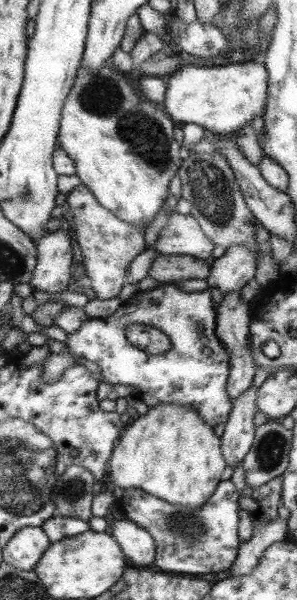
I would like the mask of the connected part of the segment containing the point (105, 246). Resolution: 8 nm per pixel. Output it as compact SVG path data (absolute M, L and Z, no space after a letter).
M78 184L66 194L64 209L72 217L75 241L79 245L85 267L86 285L94 291L96 299L117 297L121 285L125 283L125 273L131 259L144 250L144 227L119 220L115 214L99 205L83 184Z

